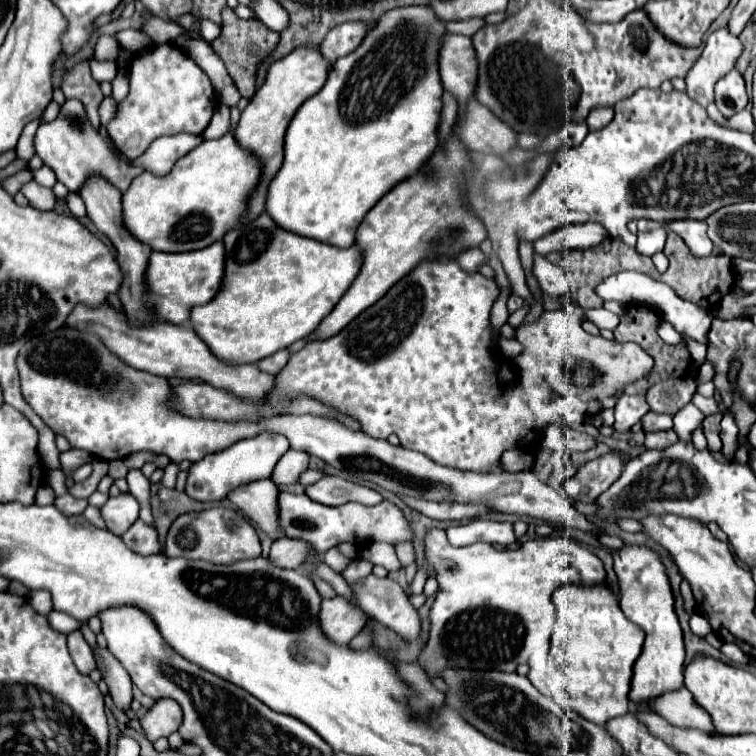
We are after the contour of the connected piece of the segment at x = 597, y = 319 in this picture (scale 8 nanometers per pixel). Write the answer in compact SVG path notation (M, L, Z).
M599 308L599 310L583 310L585 318L589 322L593 322L597 328L607 328L607 330L615 330L621 322L621 318L605 308Z

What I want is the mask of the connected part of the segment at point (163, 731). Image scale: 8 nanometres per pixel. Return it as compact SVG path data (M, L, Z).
M159 698L149 708L149 712L141 718L141 726L147 738L155 742L161 736L169 736L177 732L177 728L181 726L181 720L183 720L181 706L173 698Z

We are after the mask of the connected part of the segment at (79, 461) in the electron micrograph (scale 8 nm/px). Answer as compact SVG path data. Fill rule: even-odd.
M72 448L69 451L60 453L59 460L60 469L70 474L77 467L92 462L93 457L87 451Z

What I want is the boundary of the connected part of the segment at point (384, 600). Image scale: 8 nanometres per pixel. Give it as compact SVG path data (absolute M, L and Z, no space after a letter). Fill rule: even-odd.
M369 576L353 586L357 604L383 626L395 630L403 640L413 642L421 634L419 612L409 602L403 588L391 578Z

